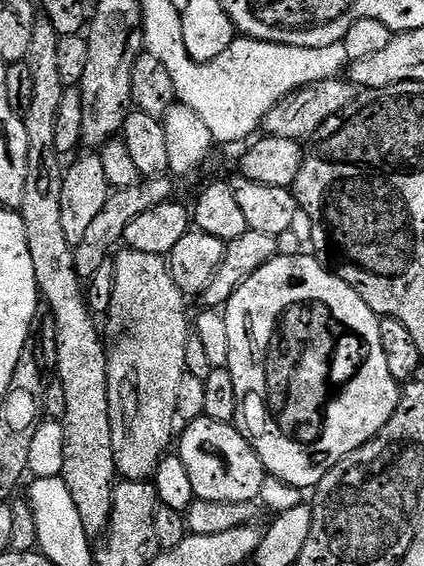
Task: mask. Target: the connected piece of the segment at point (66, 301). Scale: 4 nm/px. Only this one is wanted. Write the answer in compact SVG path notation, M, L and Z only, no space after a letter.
M39 16L36 28L32 28L32 44L25 61L32 68L32 104L24 116L28 132L28 180L24 184L24 204L20 213L28 236L28 250L32 252L41 301L50 306L56 320L56 380L64 384L64 401L68 407L68 412L64 412L60 419L64 432L64 462L60 477L72 494L88 538L98 540L110 526L118 473L112 452L112 428L108 425L108 346L105 341L102 343L103 331L94 323L96 315L87 302L84 279L77 274L75 247L70 245L68 236L64 236L60 216L64 162L56 148L56 112L60 108L64 83L59 71L59 37L50 21Z

